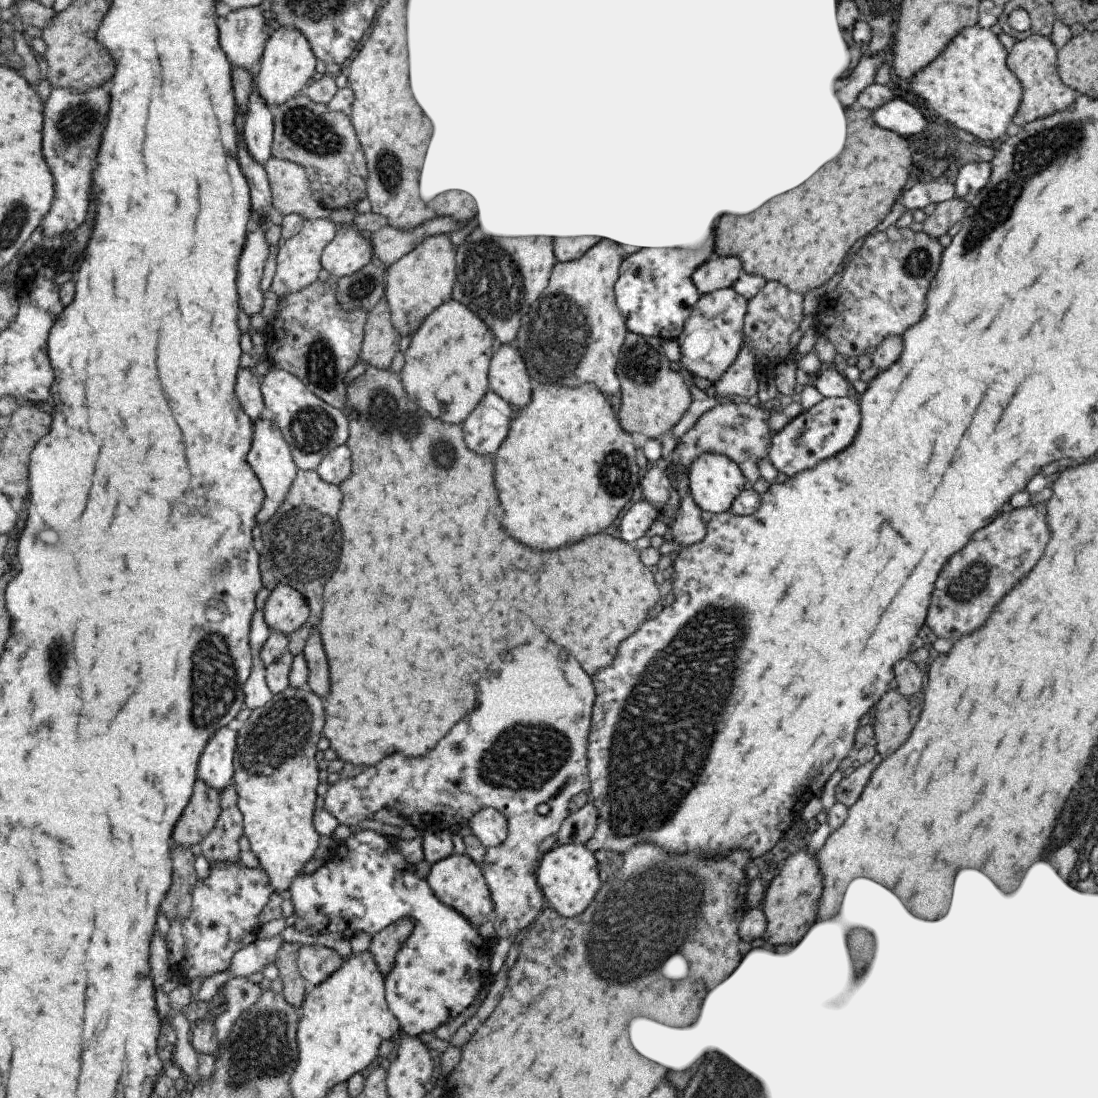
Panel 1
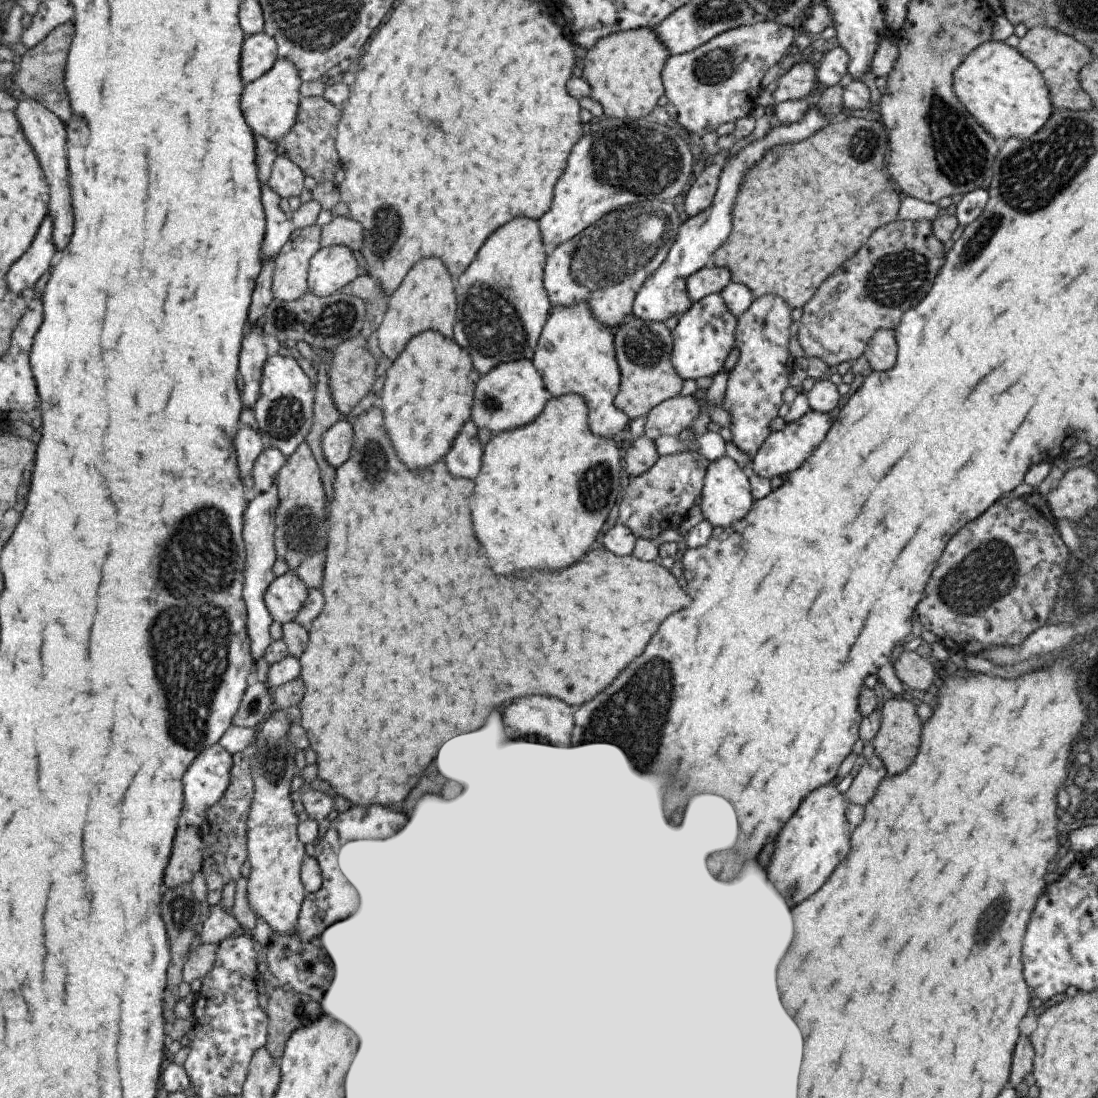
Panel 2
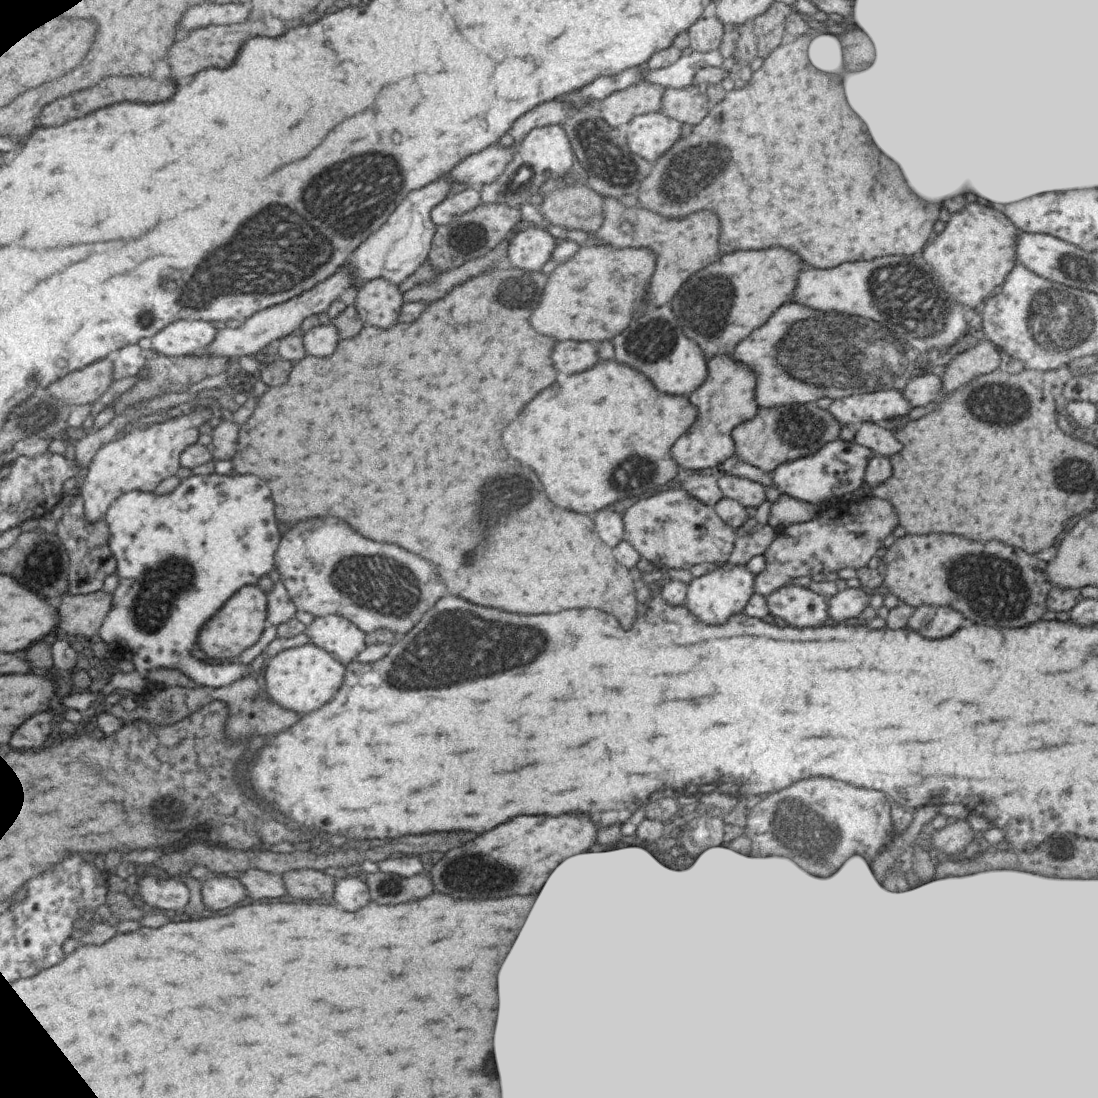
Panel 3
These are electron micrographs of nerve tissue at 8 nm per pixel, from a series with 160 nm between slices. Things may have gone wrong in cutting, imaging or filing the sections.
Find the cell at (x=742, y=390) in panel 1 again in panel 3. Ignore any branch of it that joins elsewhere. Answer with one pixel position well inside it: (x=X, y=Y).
(x=748, y=493)

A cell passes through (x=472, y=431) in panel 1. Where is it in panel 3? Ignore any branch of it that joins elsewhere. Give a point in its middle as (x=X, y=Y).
(x=570, y=358)

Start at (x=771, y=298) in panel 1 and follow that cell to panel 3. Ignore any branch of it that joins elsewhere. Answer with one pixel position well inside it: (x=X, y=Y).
(x=832, y=541)

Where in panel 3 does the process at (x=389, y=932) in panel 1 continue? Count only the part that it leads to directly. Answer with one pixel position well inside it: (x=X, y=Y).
(x=83, y=618)

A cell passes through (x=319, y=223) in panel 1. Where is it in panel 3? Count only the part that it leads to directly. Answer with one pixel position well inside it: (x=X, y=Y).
(x=618, y=109)

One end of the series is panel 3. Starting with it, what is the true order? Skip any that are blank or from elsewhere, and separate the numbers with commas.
3, 2, 1

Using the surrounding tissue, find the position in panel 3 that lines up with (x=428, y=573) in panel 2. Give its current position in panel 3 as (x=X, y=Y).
(x=478, y=395)

